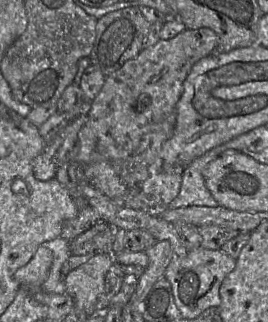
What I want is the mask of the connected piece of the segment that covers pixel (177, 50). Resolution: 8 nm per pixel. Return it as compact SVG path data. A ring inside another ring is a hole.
M209 28L185 29L175 37L144 48L135 58L126 61L117 71L106 76L105 83L89 104L88 118L79 134L79 152L76 162L87 181L118 205L160 216L177 197L184 168L166 167L161 157L163 143L168 140L176 124L176 105L184 81L192 66L218 49L218 36Z

